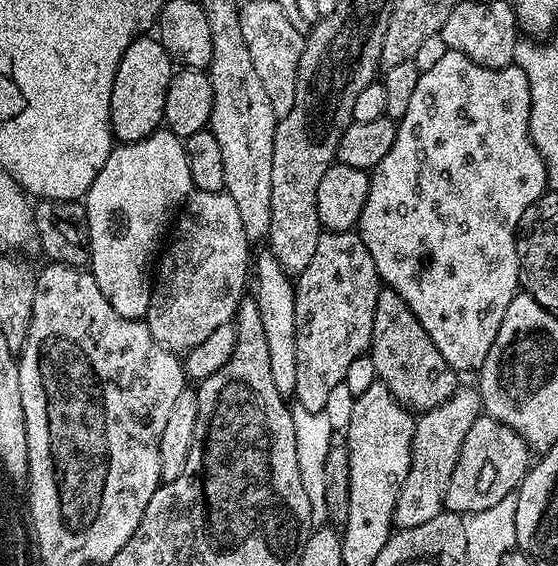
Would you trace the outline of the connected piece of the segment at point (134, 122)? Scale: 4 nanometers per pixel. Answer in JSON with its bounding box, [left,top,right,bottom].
[110,36,174,143]

